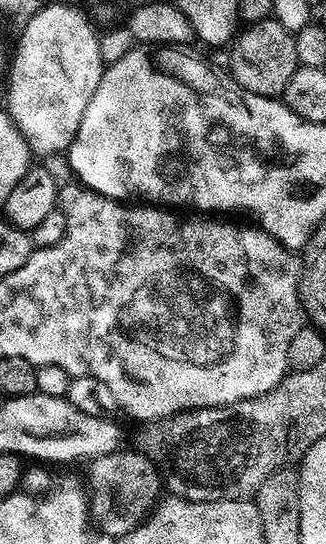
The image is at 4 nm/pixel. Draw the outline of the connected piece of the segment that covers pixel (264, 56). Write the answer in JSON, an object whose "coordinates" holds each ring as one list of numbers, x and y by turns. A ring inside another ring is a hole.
{"coordinates":[[267,18,251,23,246,32,235,39,232,48,232,76,235,87,254,94,258,98,280,98,286,90,286,82,294,78,298,62,296,38,293,33,282,30,278,22],[236,44,236,45,235,45],[236,79,236,80,235,80]]}

